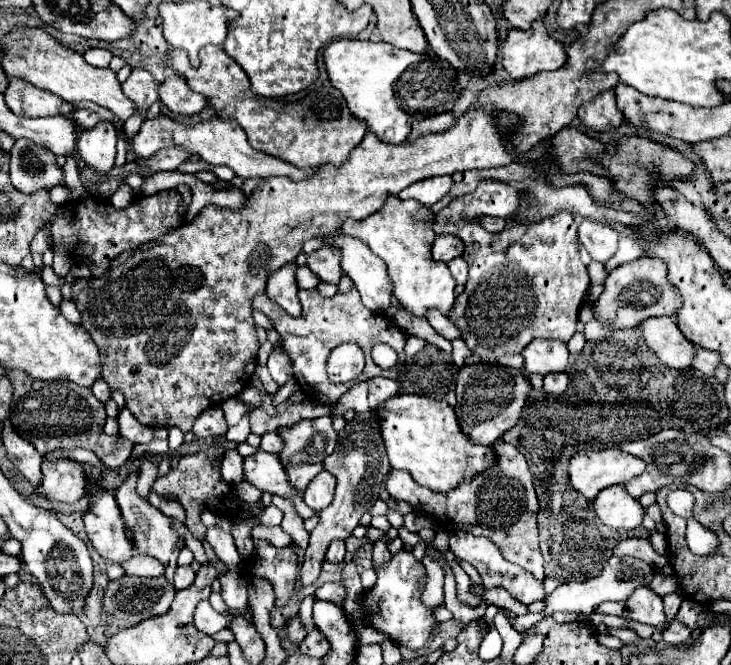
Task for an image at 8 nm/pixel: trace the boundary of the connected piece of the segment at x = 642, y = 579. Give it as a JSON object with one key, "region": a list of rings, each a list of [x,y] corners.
{"region":[[[611,556],[601,572],[601,576],[587,580],[587,582],[567,582],[567,584],[561,584],[559,588],[555,588],[555,592],[545,598],[547,608],[543,610],[543,614],[549,616],[553,612],[567,610],[577,614],[591,614],[593,608],[597,608],[601,602],[627,600],[637,586],[647,586],[653,580],[653,576],[655,576],[655,570],[643,560],[629,558],[629,556],[625,556],[625,558]]]}

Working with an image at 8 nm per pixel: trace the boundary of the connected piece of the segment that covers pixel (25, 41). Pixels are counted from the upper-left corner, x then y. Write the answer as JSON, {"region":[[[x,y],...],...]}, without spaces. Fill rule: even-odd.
{"region":[[[17,28],[5,38],[1,66],[7,76],[17,76],[37,88],[49,90],[67,102],[89,100],[101,108],[111,110],[121,120],[137,114],[139,108],[121,92],[121,84],[111,68],[95,68],[83,60],[81,54],[67,50],[39,28]]]}

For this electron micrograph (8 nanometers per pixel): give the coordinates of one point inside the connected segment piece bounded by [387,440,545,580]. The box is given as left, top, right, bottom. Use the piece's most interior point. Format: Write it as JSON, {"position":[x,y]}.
{"position":[500,503]}

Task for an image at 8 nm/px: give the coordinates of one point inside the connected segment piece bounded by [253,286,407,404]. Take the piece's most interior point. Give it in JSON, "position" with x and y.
{"position":[324,323]}

